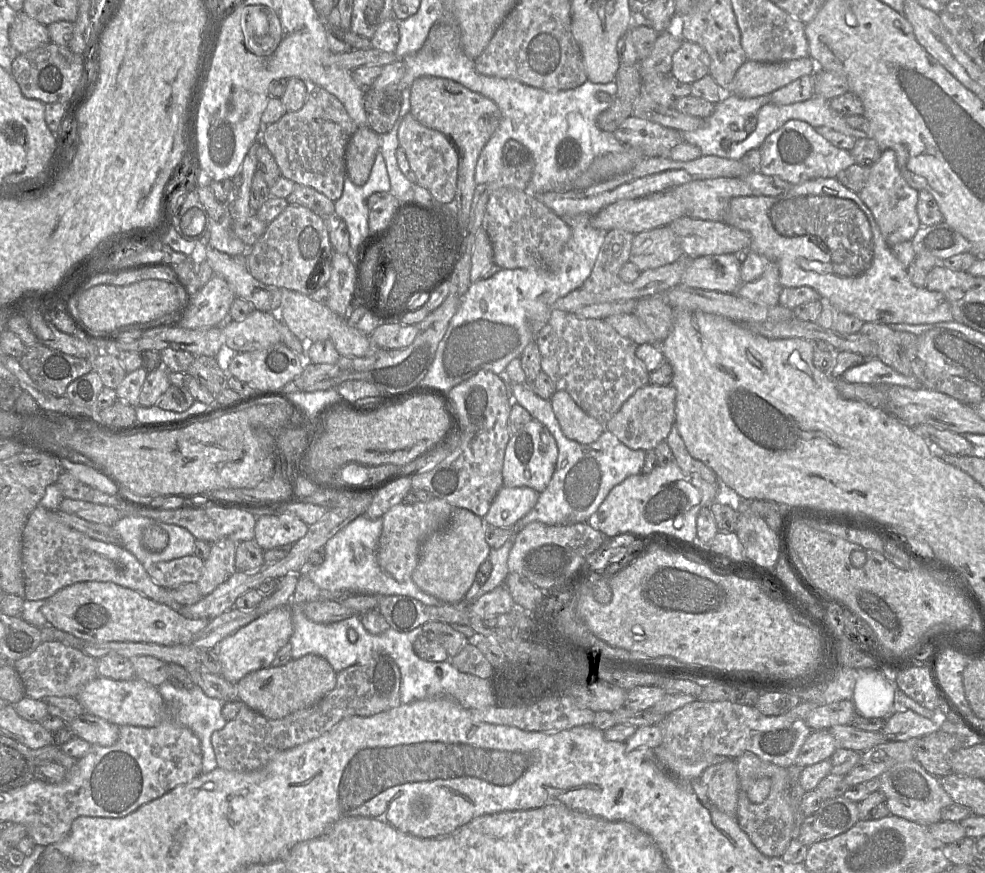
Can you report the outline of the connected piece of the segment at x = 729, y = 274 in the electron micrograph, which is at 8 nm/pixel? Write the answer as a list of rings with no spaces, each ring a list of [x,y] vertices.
[[[719,254],[691,259],[681,283],[690,288],[736,294],[741,286],[742,254]]]

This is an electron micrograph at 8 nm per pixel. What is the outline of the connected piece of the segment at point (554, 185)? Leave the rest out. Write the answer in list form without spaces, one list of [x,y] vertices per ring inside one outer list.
[[[446,16],[437,24],[440,51],[434,51],[425,42],[421,50],[400,59],[405,65],[405,73],[398,88],[401,91],[411,88],[413,82],[422,77],[448,78],[495,102],[501,112],[501,119],[477,160],[476,185],[499,180],[502,152],[508,140],[521,143],[533,155],[535,165],[527,187],[532,194],[576,190],[574,181],[597,157],[626,149],[613,132],[602,131],[596,125],[598,115],[610,106],[609,102],[598,99],[596,83],[587,80],[574,89],[548,92],[516,80],[481,75],[475,69],[475,61],[463,52],[458,29],[449,21],[449,17]]]

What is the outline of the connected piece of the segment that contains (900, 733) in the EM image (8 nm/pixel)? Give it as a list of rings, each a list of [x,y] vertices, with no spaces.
[[[907,710],[896,712],[885,720],[880,731],[886,741],[906,741],[912,738],[922,738],[928,734],[939,731],[940,727],[931,719]]]

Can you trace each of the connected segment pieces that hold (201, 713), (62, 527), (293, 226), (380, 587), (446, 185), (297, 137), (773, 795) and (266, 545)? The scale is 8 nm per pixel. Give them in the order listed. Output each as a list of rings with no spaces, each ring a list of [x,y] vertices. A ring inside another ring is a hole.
[[[167,679],[157,689],[165,700],[166,717],[171,717],[172,714],[174,721],[190,729],[199,738],[202,751],[202,774],[210,773],[218,768],[211,736],[215,731],[222,729],[228,722],[222,716],[224,703],[219,699],[207,696],[197,685],[190,689],[176,688]]]
[[[40,505],[30,514],[22,533],[22,571],[24,598],[28,601],[47,599],[77,582],[99,581],[130,588],[177,611],[183,607],[174,600],[169,588],[154,582],[145,567],[124,547],[93,539],[66,525],[57,511]]]
[[[289,204],[267,225],[265,232],[252,248],[248,248],[246,264],[248,271],[258,281],[310,296],[316,290],[311,282],[321,272],[325,253],[329,256],[333,253],[328,222],[306,207]]]
[[[365,515],[357,517],[325,543],[324,561],[320,565],[312,565],[307,561],[301,568],[300,575],[308,576],[320,589],[330,593],[402,595],[414,598],[425,605],[445,605],[445,602],[422,591],[412,578],[398,582],[380,567],[377,549],[382,525],[383,517],[378,519],[369,519]]]
[[[410,113],[402,120],[398,129],[399,146],[404,150],[416,183],[428,190],[442,205],[452,205],[457,185],[458,155],[453,145],[441,132],[420,124]]]
[[[310,86],[302,108],[286,112],[278,121],[265,127],[260,134],[260,142],[274,157],[283,177],[296,184],[309,186],[335,202],[342,195],[347,177],[345,149],[357,129],[334,95],[319,86]]]
[[[745,752],[739,757],[733,759],[735,760],[739,777],[739,795],[737,808],[738,824],[762,854],[768,857],[781,857],[789,846],[791,840],[798,837],[799,827],[804,818],[800,814],[800,801],[806,791],[801,787],[799,781],[793,781],[791,779],[787,768],[764,761],[751,752]],[[763,777],[771,779],[772,783],[770,793],[764,802],[760,804],[752,803],[744,791],[744,781],[755,780]]]
[[[257,514],[256,519],[254,540],[263,550],[294,544],[305,536],[309,527],[293,515]]]

